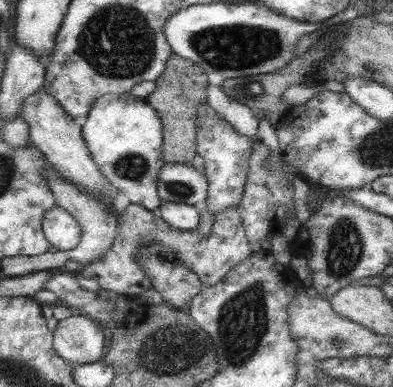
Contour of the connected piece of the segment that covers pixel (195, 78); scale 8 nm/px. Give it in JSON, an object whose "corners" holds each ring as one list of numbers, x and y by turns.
{"corners":[[171,55,165,65,165,71,153,83,155,89,145,97,145,101,159,113,159,119,163,123,161,157,165,163,191,165,191,159,197,155,197,109,201,105,207,105,209,77,193,61]]}

